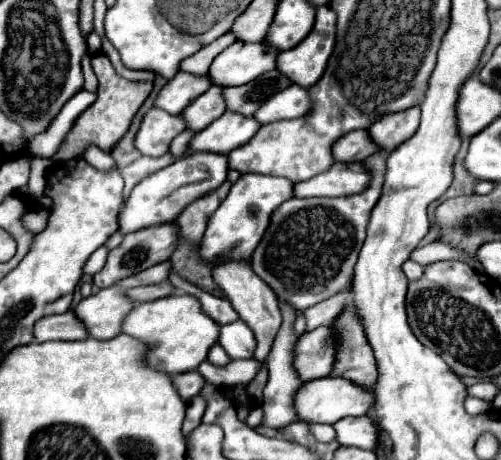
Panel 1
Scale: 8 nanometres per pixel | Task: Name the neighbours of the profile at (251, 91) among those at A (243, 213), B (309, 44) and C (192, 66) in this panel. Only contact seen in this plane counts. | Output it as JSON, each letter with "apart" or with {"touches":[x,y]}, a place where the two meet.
{"A":"apart","B":{"touches":[284,75]},"C":"apart"}

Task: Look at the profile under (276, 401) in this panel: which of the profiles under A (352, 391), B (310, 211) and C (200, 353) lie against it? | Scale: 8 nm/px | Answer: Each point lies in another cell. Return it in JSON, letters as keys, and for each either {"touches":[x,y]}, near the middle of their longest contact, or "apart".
{"A":{"touches":[292,402]},"B":{"touches":[289,304]},"C":"apart"}

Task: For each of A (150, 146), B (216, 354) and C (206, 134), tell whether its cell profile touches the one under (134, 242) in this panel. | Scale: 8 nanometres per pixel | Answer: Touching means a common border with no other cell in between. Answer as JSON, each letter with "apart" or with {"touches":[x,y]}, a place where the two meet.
{"A":"apart","B":"apart","C":"apart"}

